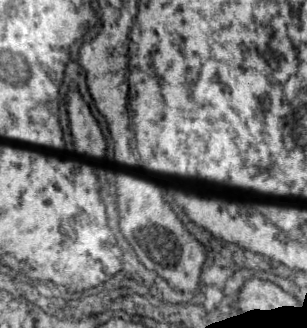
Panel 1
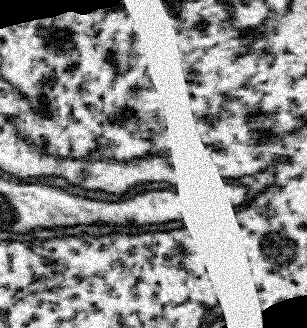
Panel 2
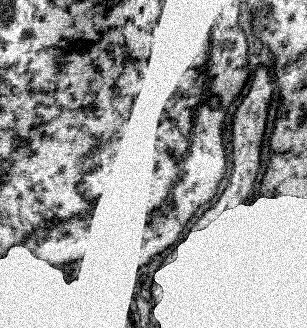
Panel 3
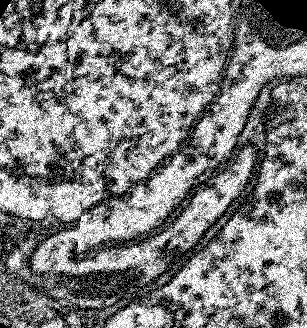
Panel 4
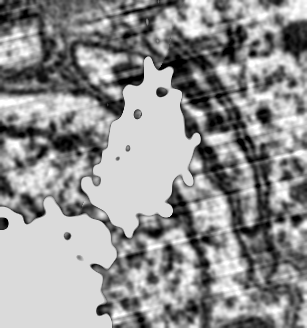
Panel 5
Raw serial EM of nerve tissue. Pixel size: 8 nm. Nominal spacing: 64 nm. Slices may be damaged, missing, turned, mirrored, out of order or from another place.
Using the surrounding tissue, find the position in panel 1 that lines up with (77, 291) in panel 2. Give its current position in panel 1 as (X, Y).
(39, 207)

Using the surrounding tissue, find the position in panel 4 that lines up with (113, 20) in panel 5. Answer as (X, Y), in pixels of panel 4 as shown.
(68, 301)

